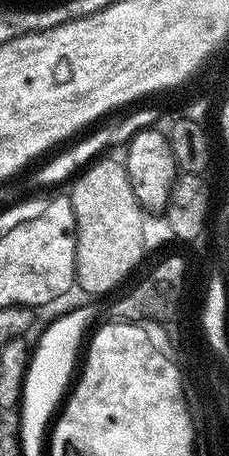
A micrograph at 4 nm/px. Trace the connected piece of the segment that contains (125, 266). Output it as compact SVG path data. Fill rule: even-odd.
M98 158L78 174L69 200L77 222L76 286L89 295L105 295L133 271L145 247L145 219L120 158Z

